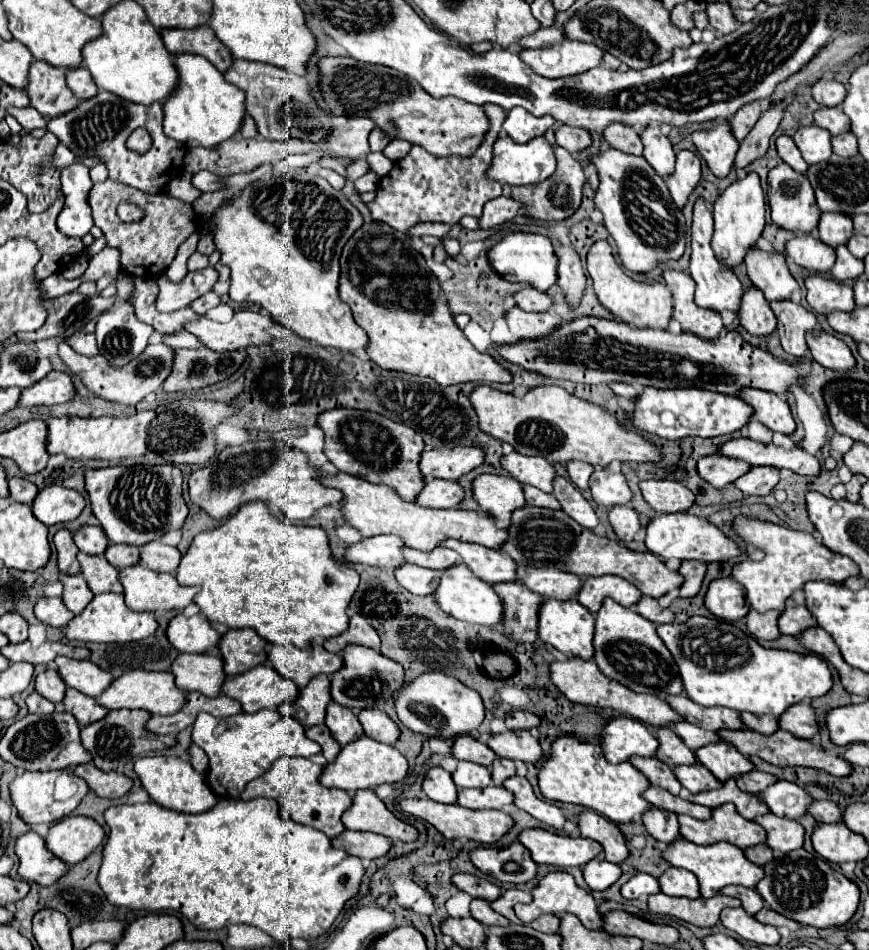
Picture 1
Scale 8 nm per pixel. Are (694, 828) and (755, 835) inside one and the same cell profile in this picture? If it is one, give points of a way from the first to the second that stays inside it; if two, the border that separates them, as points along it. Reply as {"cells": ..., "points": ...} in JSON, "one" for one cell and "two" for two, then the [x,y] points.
{"cells":"one","points":[[724,828]]}

